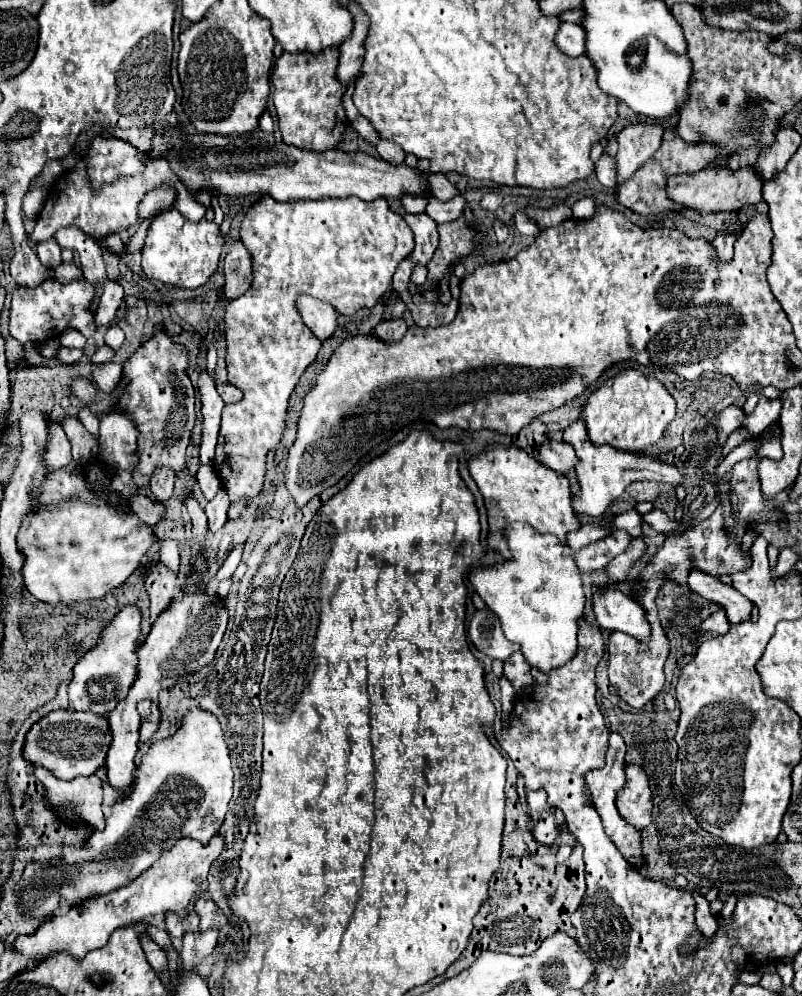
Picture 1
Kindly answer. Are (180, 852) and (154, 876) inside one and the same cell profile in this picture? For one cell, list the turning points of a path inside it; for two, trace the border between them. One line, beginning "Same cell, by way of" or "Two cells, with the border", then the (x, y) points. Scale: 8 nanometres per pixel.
Same cell, by way of (167, 864)

